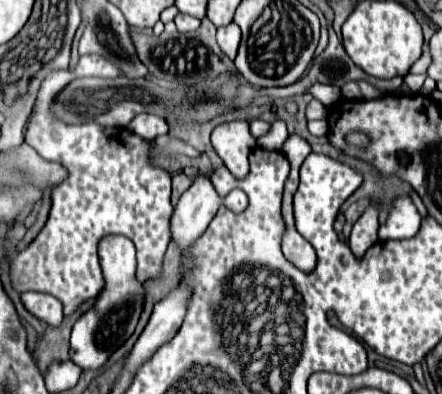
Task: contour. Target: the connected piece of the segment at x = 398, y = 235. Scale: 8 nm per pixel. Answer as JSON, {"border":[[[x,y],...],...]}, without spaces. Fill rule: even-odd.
{"border":[[[401,197],[385,225],[379,229],[379,239],[389,241],[389,239],[411,239],[421,227],[421,215],[417,213],[415,205],[411,203],[409,197]]]}

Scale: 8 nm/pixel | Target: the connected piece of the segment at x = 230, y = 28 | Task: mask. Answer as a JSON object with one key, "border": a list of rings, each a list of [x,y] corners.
{"border":[[[229,23],[225,27],[217,29],[217,43],[221,45],[221,51],[229,57],[235,59],[239,43],[241,43],[241,29],[235,23]]]}

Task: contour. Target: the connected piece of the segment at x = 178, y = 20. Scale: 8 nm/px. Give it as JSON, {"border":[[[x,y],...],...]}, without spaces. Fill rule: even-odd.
{"border":[[[179,13],[175,17],[175,25],[179,31],[193,31],[193,29],[199,29],[201,21],[197,17],[191,17],[191,15],[185,15],[185,13]]]}

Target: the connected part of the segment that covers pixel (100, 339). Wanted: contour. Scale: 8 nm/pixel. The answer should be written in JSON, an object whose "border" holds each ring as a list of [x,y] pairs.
{"border":[[[109,235],[101,239],[99,261],[105,277],[105,287],[97,295],[95,303],[75,321],[69,347],[71,361],[85,371],[99,369],[107,361],[107,357],[133,335],[145,303],[145,283],[141,283],[135,275],[137,257],[133,241],[123,235]]]}

